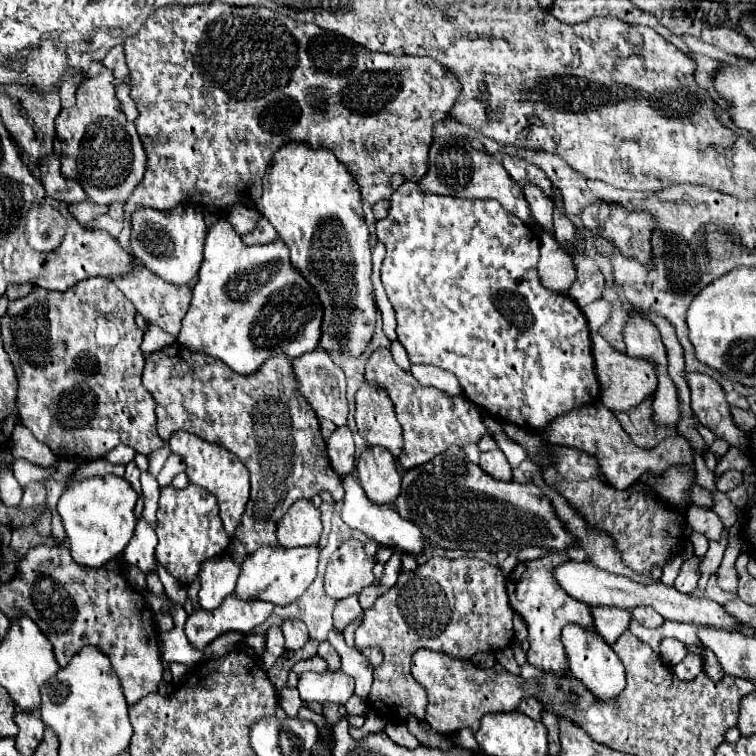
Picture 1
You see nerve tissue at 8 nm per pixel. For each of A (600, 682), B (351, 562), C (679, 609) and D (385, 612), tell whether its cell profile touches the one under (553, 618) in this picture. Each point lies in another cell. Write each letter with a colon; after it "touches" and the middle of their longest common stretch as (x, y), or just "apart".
A: touches (564, 644)
B: apart
C: touches (564, 589)
D: touches (507, 595)

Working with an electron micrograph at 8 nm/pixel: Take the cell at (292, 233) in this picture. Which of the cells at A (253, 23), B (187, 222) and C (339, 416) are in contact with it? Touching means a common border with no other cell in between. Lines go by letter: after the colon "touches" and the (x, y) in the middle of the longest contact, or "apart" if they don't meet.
A: touches (316, 148)
B: apart
C: touches (324, 349)

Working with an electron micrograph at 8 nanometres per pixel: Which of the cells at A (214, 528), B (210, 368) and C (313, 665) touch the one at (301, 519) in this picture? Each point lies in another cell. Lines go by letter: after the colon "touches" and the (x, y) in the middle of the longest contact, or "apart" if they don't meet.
A: apart
B: touches (284, 513)
C: apart

